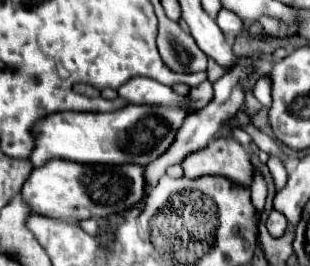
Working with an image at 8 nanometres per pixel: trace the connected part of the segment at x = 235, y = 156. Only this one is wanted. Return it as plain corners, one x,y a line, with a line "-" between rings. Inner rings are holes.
230,136
214,138
206,148
188,154
182,160
182,168
188,178
198,178
202,174
224,174
238,184
252,182
250,156
244,146

